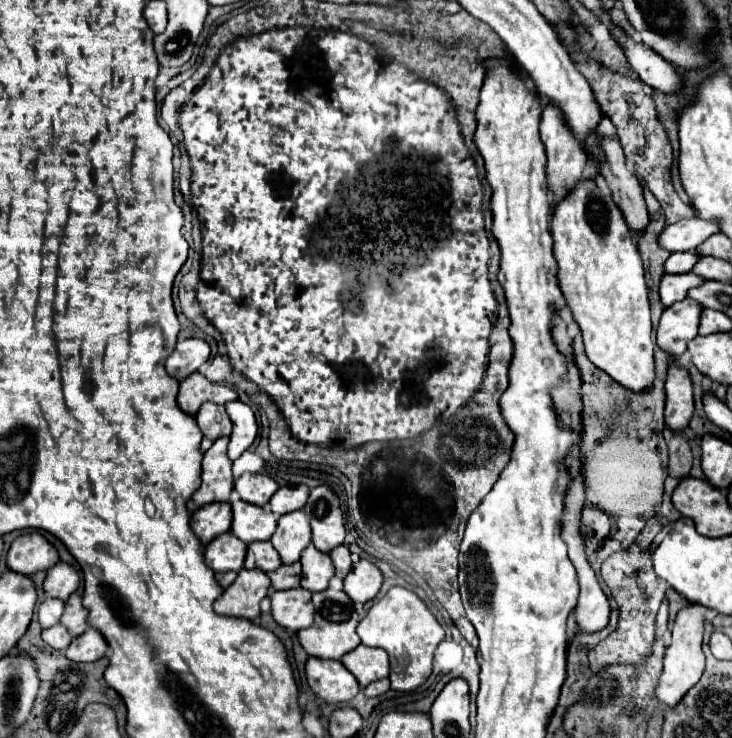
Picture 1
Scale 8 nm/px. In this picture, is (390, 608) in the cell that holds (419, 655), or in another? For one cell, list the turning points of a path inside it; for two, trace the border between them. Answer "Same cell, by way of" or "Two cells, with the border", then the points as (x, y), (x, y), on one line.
Same cell, by way of (415, 651)

